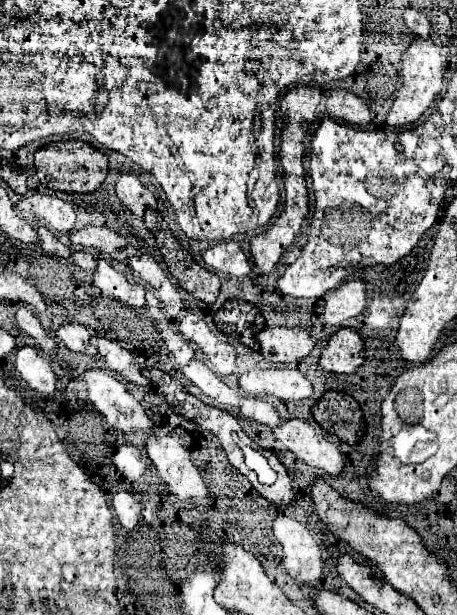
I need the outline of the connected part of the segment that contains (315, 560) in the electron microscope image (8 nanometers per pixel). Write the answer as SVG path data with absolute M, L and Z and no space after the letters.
M279 514L273 520L273 532L285 550L287 574L299 582L317 582L323 560L311 532L301 522L285 514Z

